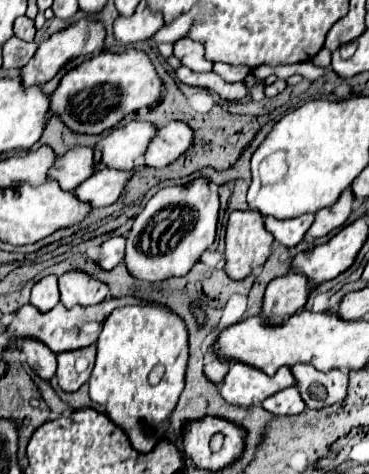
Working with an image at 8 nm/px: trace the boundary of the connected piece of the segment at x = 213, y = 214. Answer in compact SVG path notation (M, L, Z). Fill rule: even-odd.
M203 178L187 184L187 186L165 186L161 188L143 208L143 212L135 218L133 228L127 236L127 252L125 252L125 238L123 236L111 236L101 244L101 252L97 258L93 258L103 270L113 270L125 256L125 266L129 268L129 274L139 280L147 282L163 282L171 276L185 276L193 264L199 260L199 256L215 242L217 232L217 216L219 216L219 194L213 184L207 184Z

